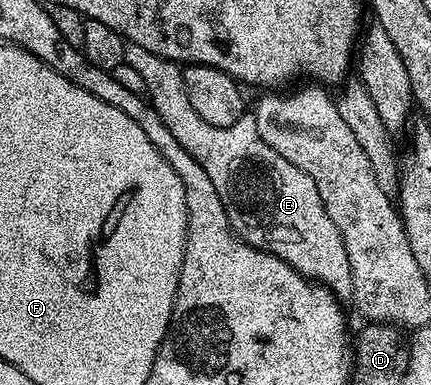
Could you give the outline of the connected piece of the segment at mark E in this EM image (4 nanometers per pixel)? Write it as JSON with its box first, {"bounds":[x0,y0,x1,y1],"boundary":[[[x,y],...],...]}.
{"bounds":[123,43,351,299],"boundary":[[[127,43],[123,46],[123,59],[126,65],[133,67],[145,79],[146,100],[161,115],[161,123],[173,131],[177,143],[189,151],[192,161],[209,175],[209,179],[221,195],[221,203],[225,207],[225,215],[231,224],[231,230],[247,245],[281,258],[289,267],[293,267],[302,277],[327,286],[336,297],[347,299],[351,296],[351,272],[349,271],[349,255],[345,255],[345,243],[341,239],[341,231],[333,227],[333,219],[329,219],[329,211],[325,211],[325,203],[321,203],[321,195],[317,195],[317,183],[301,171],[301,167],[293,167],[289,159],[281,159],[261,135],[257,135],[257,123],[254,116],[244,115],[233,123],[233,127],[213,127],[193,111],[189,104],[189,95],[185,95],[183,71],[178,61],[170,61],[161,55],[153,55],[153,51],[145,51],[145,47]]]}

